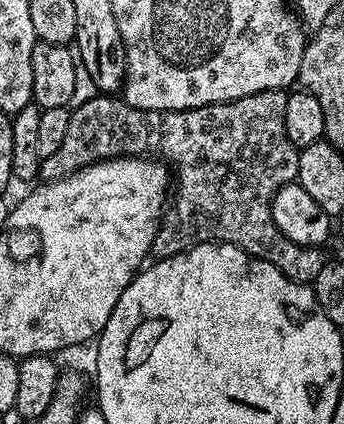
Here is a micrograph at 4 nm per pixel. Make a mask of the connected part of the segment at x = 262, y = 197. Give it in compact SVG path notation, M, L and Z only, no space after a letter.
M285 90L261 91L227 103L213 103L187 111L145 111L128 105L121 97L98 93L94 99L70 111L64 142L60 149L56 149L56 153L52 153L52 157L42 160L40 175L43 180L49 181L62 179L90 163L104 159L142 157L147 153L164 157L165 162L176 172L178 196L169 200L162 222L158 224L152 248L155 260L167 259L198 243L231 243L244 249L249 255L267 259L272 265L276 265L276 269L280 269L280 273L284 273L284 277L310 285L328 262L328 255L325 255L322 247L305 247L296 241L288 241L288 237L284 237L284 233L276 229L276 221L272 221L270 216L271 192L266 191L270 175L294 177L298 174L299 148L294 147L284 133L286 96Z

